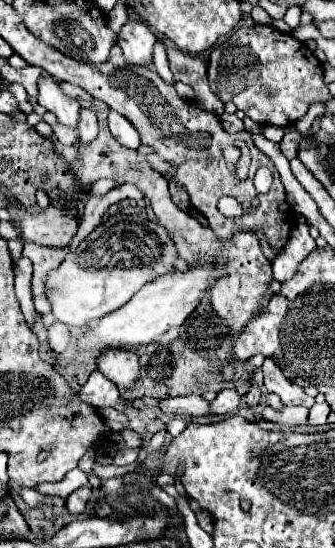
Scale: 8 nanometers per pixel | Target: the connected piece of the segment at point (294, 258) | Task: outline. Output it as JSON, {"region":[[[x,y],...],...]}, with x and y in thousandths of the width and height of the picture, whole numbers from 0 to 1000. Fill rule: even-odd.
{"region":[[[899,394],[863,431],[863,445],[851,445],[839,467],[815,474],[815,507],[827,515],[857,515],[863,507],[875,507],[893,482],[922,467],[928,456],[940,456],[940,438],[928,434],[910,398]]]}

